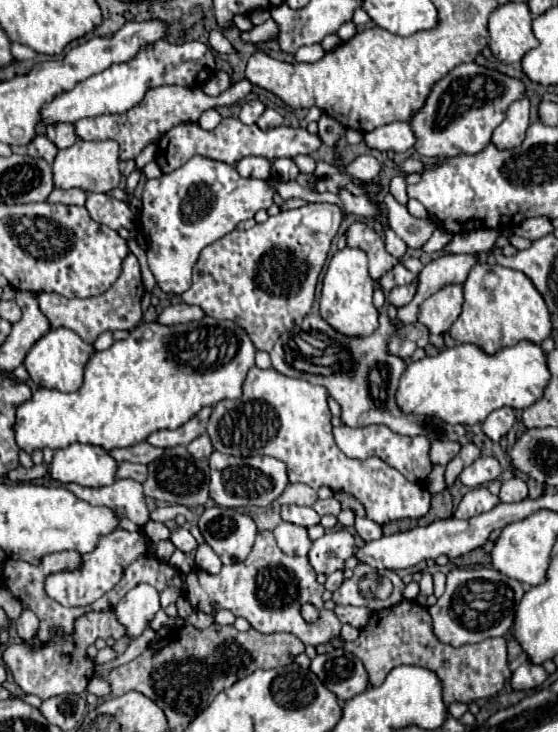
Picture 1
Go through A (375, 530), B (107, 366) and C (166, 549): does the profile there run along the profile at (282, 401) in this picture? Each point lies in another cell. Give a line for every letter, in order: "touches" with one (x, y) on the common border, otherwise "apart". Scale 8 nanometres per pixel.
A: touches (372, 520)
B: touches (241, 389)
C: apart

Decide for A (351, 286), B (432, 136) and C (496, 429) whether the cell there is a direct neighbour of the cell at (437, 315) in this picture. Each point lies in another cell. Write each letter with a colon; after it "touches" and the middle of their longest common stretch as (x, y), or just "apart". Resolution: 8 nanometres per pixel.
A: apart
B: apart
C: apart

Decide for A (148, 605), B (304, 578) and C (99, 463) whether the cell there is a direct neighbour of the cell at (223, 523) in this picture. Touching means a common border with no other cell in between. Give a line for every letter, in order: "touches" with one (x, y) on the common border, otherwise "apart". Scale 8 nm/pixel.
A: apart
B: touches (247, 555)
C: apart

